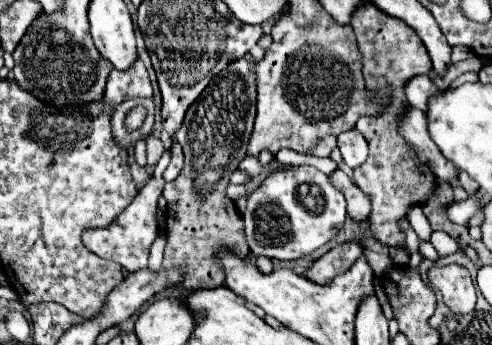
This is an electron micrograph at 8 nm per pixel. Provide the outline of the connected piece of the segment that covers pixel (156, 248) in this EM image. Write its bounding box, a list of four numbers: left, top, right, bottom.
[149,234,165,270]

